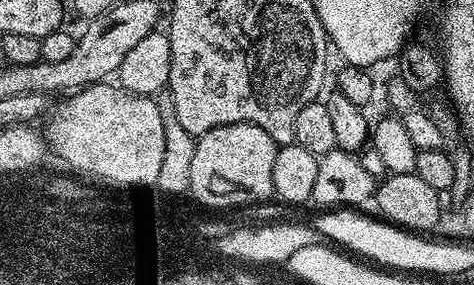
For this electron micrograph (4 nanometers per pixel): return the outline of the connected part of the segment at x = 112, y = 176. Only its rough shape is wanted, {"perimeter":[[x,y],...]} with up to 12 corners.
{"perimeter":[[116,83],[47,114],[48,148],[88,179],[156,185],[166,119]]}

